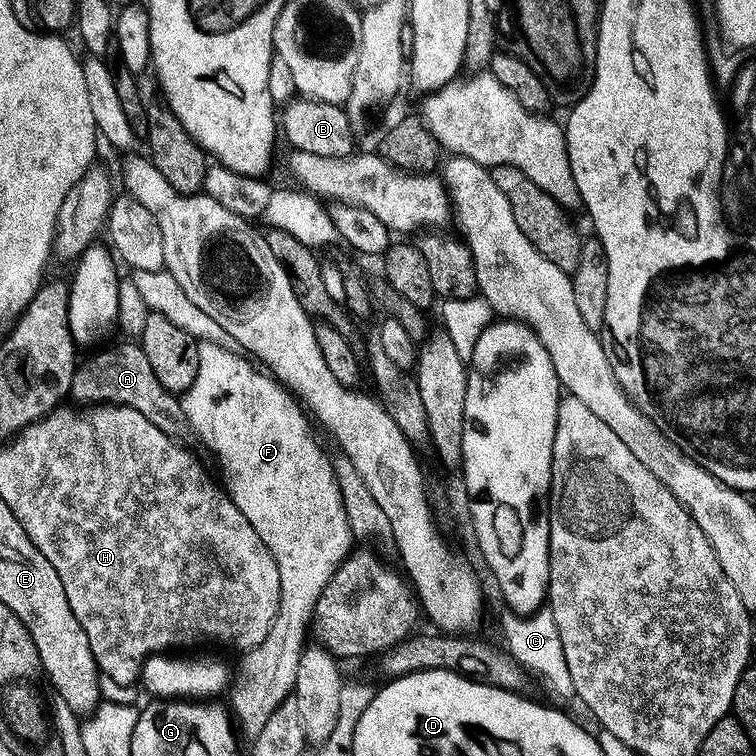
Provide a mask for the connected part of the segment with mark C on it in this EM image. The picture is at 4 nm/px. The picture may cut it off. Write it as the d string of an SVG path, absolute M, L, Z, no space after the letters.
M545 606L531 616L520 616L517 612L504 610L500 616L500 628L508 643L506 652L512 656L525 673L537 676L548 687L556 700L573 699L576 696L574 682L570 678L570 666L566 666L566 654L562 651L562 638L558 638L558 626L554 623L551 607Z

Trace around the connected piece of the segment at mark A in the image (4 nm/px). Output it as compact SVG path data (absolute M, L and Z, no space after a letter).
M124 342L117 348L108 348L97 356L92 356L88 361L77 367L72 379L71 399L85 400L88 406L119 405L133 408L154 422L158 430L169 434L176 434L180 424L185 423L184 405L173 393L168 392L158 382L154 369L150 367L150 358L146 358L144 349L136 342Z

